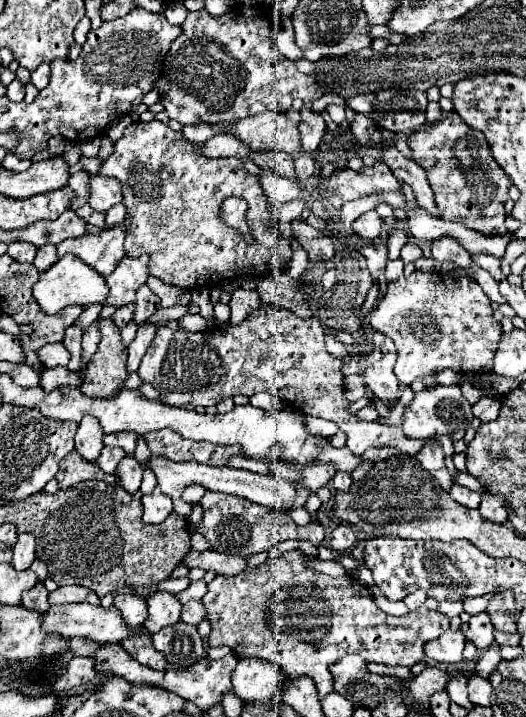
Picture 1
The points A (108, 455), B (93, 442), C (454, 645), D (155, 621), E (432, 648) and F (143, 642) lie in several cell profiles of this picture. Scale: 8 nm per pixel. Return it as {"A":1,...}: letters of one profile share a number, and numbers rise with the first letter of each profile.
{"A":1,"B":2,"C":3,"D":4,"E":3,"F":5}

